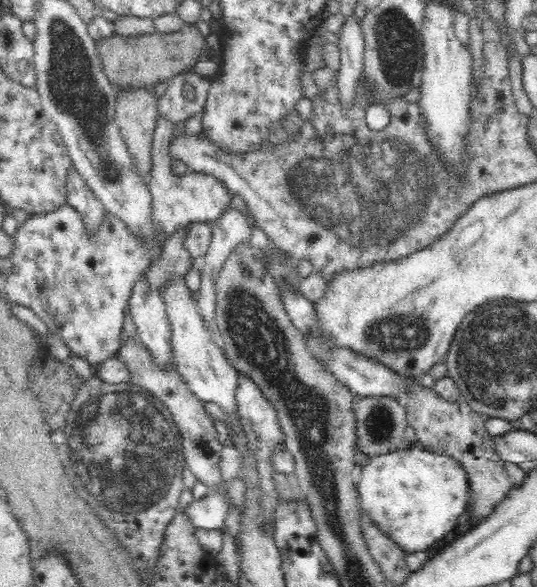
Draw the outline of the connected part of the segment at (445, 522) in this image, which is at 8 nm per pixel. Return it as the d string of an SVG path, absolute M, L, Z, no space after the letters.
M419 441L405 444L393 453L372 456L363 467L358 492L363 507L374 522L406 552L427 550L457 527L460 515L471 503L471 481L464 465L449 454L434 452Z

